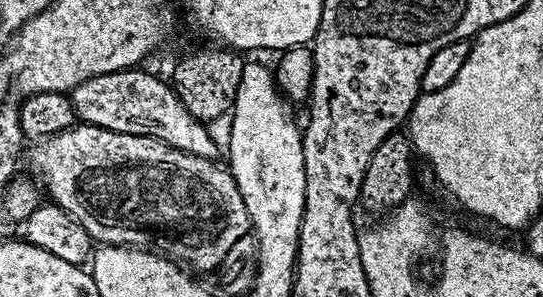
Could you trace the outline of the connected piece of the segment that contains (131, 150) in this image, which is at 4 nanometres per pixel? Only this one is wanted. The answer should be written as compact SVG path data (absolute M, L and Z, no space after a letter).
M77 124L70 130L62 130L60 134L40 141L39 146L31 154L31 166L37 173L43 174L42 185L45 187L47 194L52 203L61 207L96 243L105 246L126 246L128 248L150 248L155 252L162 252L172 262L186 264L190 269L215 264L223 258L225 252L233 246L233 242L239 240L243 230L251 228L251 217L245 208L245 202L241 196L234 176L231 175L230 169L214 166L216 163L209 158L199 158L195 154L186 154L183 150L174 150L172 146L167 146L164 142L159 142L155 138L146 138L145 136L133 136L132 134L122 134L112 130L103 130L100 126L89 126L86 124Z

